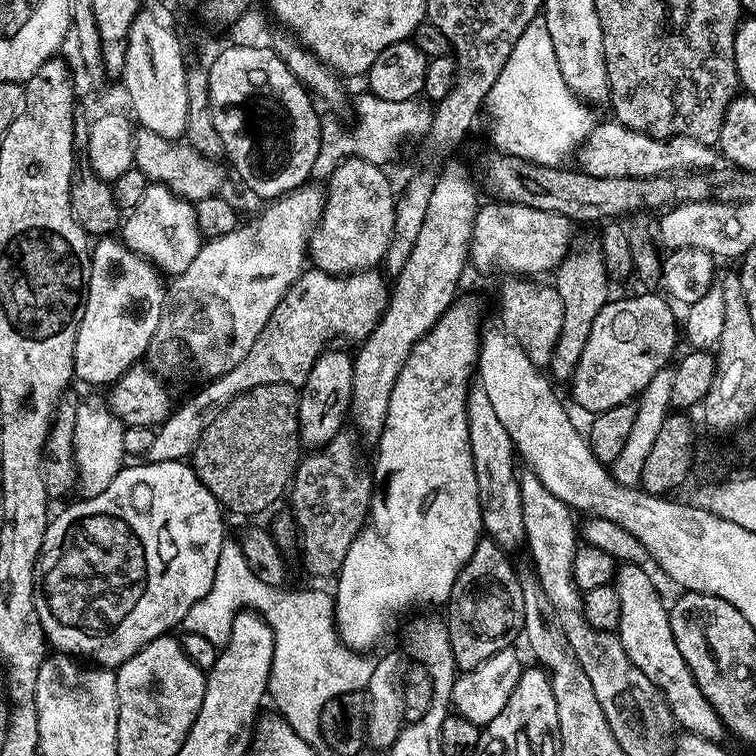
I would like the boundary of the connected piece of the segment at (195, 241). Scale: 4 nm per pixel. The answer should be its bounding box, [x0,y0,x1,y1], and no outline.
[122,183,202,278]

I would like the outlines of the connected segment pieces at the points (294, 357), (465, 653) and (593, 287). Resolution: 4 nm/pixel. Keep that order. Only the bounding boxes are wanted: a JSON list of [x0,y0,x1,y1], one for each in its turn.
[[147,270,390,462],[446,538,524,670],[548,244,612,382]]

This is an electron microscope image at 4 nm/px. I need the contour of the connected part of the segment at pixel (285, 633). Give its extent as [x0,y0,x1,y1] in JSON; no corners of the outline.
[183,538,376,746]

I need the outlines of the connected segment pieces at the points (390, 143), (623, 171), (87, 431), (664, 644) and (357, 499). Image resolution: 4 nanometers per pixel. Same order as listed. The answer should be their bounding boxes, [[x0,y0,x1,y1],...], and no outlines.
[[311,90,432,181],[579,122,718,178],[72,396,126,497],[614,563,725,741],[290,431,374,577]]

